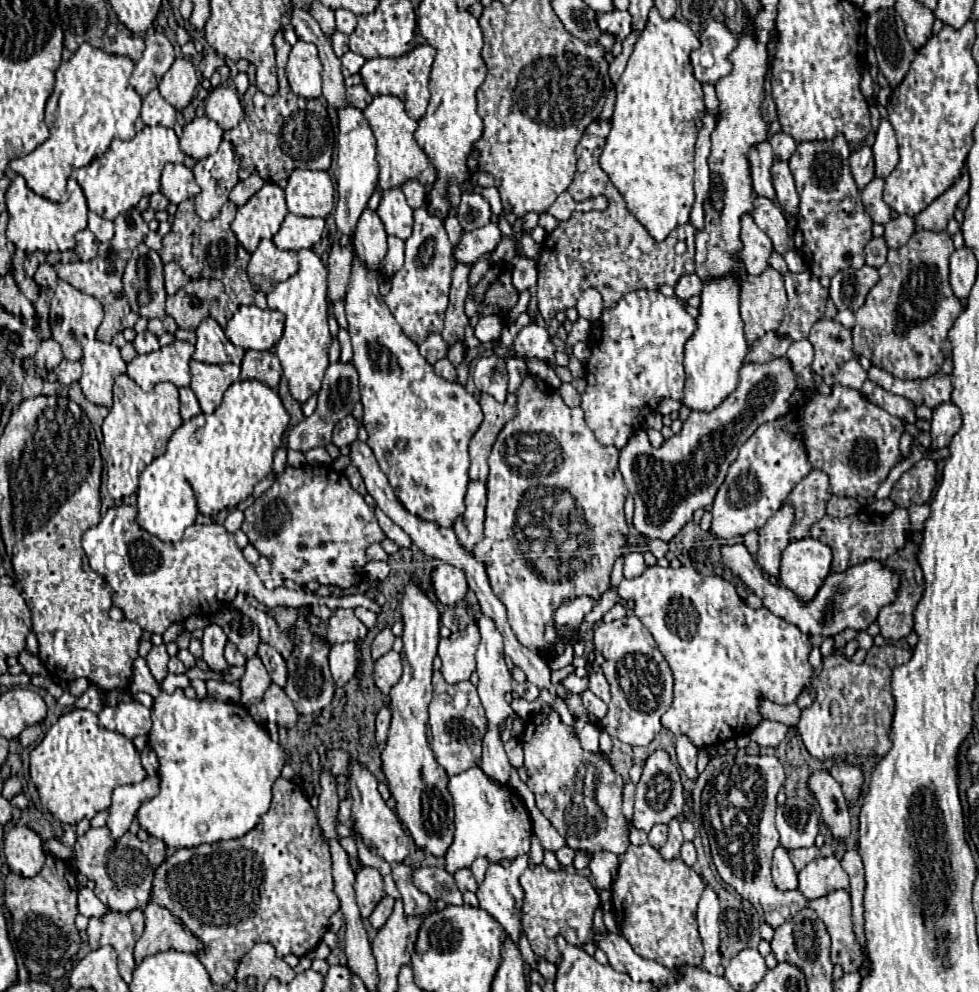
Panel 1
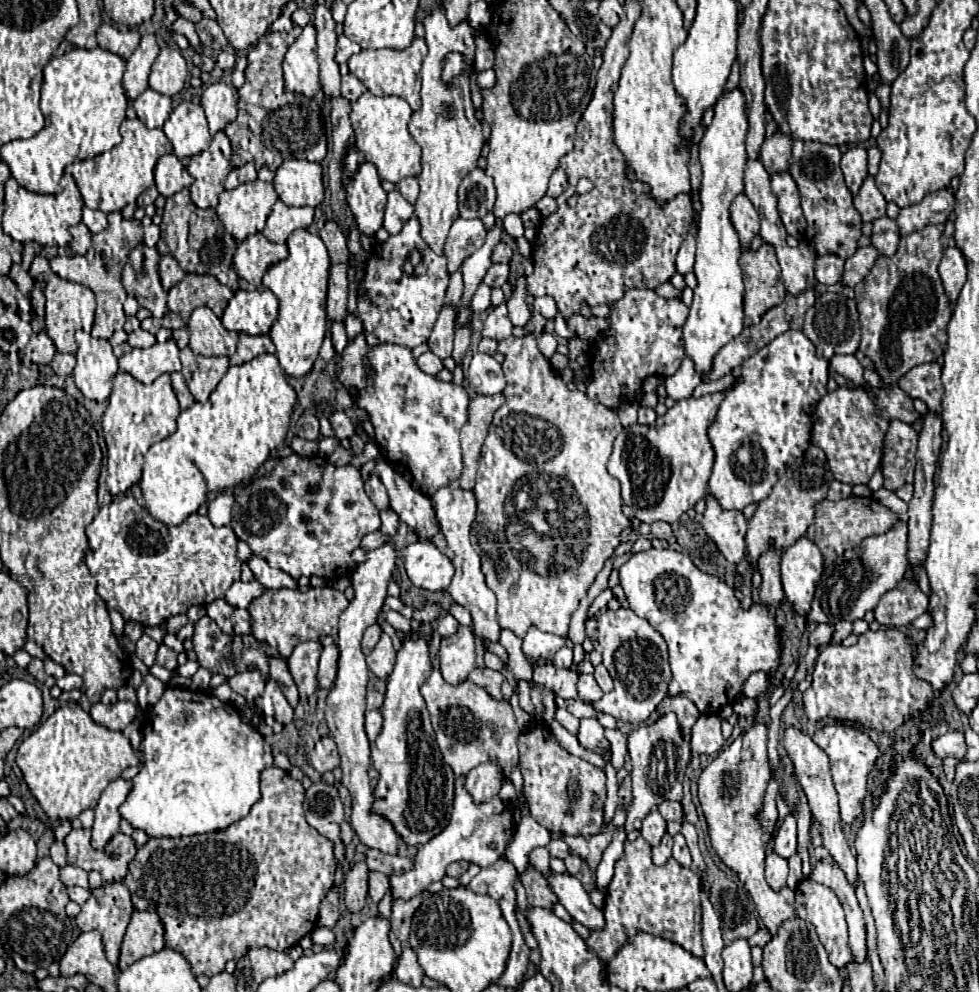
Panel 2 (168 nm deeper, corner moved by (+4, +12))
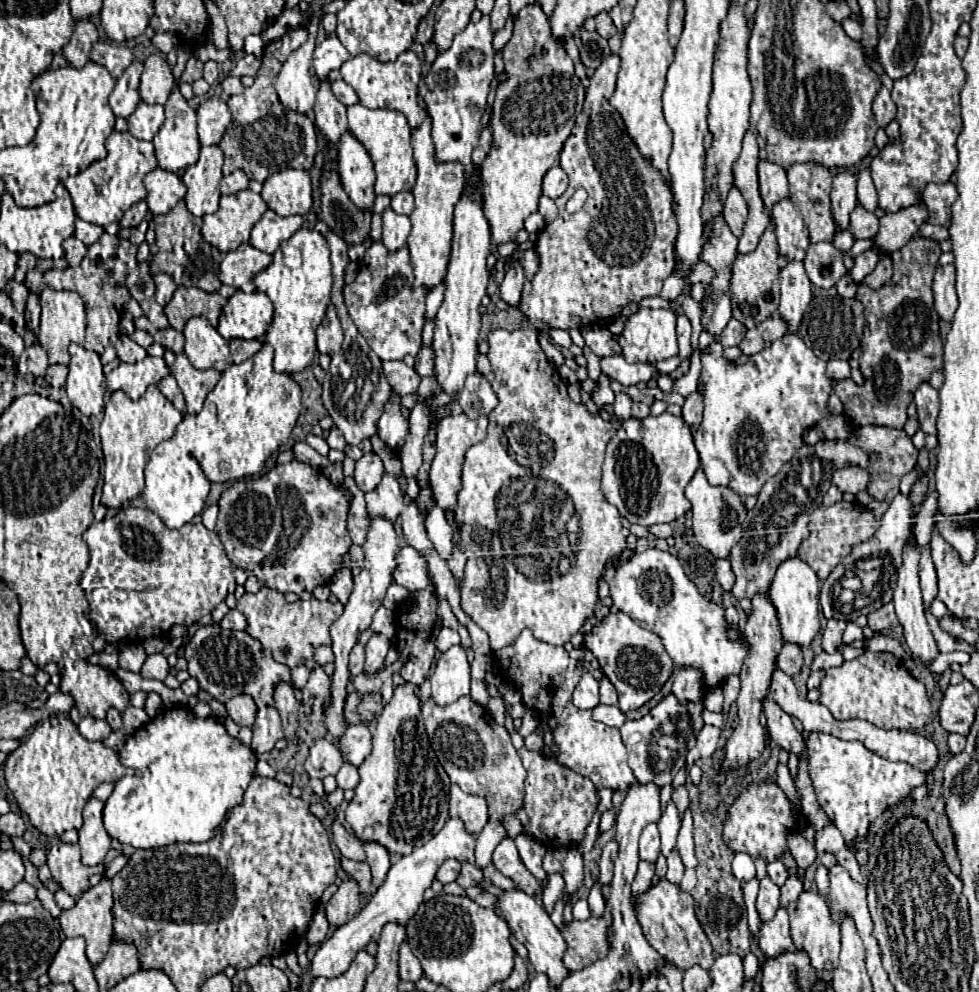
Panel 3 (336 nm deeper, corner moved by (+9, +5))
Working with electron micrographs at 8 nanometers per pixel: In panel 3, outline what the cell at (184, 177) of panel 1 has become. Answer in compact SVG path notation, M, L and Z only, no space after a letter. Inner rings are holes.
M155 168L145 176L145 188L147 206L153 214L169 212L187 194L187 186L181 182L181 178L163 168Z

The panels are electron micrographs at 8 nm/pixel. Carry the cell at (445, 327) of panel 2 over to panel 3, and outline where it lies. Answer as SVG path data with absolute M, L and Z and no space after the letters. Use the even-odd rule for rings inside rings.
M423 346L415 356L415 370L421 378L433 374L433 346Z

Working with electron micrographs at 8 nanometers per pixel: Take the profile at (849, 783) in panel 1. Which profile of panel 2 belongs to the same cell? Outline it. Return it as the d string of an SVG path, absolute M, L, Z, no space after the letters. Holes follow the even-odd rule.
M826 723L818 731L814 731L812 739L826 751L830 757L830 771L832 779L840 797L840 819L842 823L851 824L856 817L862 815L864 799L868 797L870 789L868 783L872 779L872 769L882 757L882 751L876 747L876 743L870 739L870 735L862 729L854 729L842 723Z

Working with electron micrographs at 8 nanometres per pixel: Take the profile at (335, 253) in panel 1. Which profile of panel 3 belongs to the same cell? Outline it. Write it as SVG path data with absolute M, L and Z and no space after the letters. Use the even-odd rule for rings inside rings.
M329 304L325 318L317 328L317 348L319 352L335 354L341 348L341 342L343 342L341 322L337 318L337 310L333 310L333 304Z

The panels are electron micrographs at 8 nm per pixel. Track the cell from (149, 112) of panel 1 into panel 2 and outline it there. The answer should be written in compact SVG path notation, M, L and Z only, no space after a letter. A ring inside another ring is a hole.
M146 89L134 101L134 111L148 129L156 129L156 127L162 127L164 121L168 119L168 115L172 111L172 99L162 93L156 93L152 89Z

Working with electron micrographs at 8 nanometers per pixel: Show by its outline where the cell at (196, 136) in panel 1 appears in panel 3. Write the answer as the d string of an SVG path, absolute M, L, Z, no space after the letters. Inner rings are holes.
M179 88L171 92L169 100L165 102L165 124L153 138L155 152L157 152L157 162L159 168L169 170L169 172L179 172L191 164L197 162L199 158L199 138L197 138L197 120L195 120L195 110L187 104L187 100L181 96Z

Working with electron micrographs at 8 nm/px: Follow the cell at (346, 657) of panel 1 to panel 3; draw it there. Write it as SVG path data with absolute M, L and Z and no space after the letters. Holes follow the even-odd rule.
M317 666L311 670L309 682L303 688L305 694L305 704L309 704L311 708L323 708L325 702L329 700L329 676L323 670L323 666Z

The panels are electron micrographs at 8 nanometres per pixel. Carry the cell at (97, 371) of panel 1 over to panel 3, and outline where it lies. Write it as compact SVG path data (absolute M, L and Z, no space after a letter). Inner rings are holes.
M79 344L69 346L71 362L67 376L69 402L85 416L99 416L105 404L107 380L97 352L89 352Z

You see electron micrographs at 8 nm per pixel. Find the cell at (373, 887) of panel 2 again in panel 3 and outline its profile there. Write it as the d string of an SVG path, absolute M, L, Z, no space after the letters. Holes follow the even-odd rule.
M343 858L341 866L343 866L345 872L351 874L351 878L357 880L361 894L369 894L369 896L373 896L373 894L377 892L377 888L375 888L373 882L371 882L371 870L369 870L369 864L367 864L367 862L353 862L353 860Z

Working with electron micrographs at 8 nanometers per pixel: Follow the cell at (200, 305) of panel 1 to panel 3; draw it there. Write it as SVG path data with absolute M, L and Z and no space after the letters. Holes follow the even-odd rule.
M179 286L175 290L171 302L165 306L165 316L169 318L169 324L181 332L185 322L193 316L207 318L213 326L217 326L221 308L223 308L223 300L217 292L209 294L201 288Z

